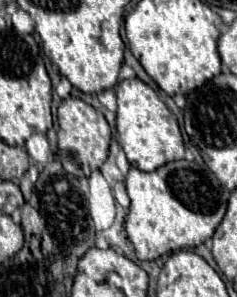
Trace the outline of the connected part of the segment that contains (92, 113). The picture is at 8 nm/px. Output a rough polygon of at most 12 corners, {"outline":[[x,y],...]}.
{"outline":[[78,98],[58,108],[58,158],[88,176],[106,162],[112,130]]}

